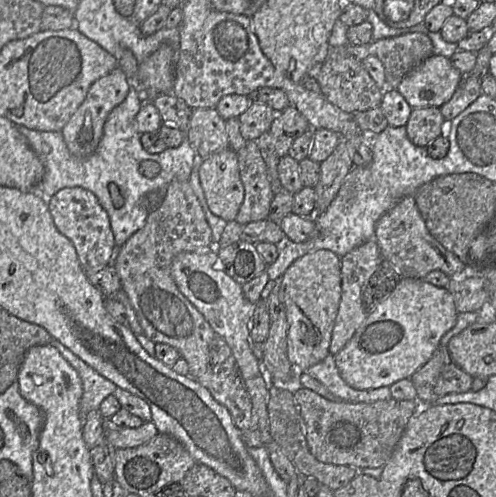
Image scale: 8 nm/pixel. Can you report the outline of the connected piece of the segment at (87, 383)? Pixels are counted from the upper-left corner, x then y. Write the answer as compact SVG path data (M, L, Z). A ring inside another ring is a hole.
M53 340L50 344L59 350L82 380L83 395L80 401L80 414L84 420L91 411L99 409L105 398L113 395L117 385L99 374L58 340Z

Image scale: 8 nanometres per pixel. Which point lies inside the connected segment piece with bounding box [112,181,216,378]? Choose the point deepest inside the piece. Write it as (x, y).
(144, 262)

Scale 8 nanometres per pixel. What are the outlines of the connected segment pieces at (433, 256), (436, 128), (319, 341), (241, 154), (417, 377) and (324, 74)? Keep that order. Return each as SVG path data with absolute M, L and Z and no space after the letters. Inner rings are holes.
M414 195L404 197L381 216L376 224L375 239L383 259L395 266L403 277L424 279L435 270L443 271L451 278L469 274L468 264L448 251L429 232Z
M415 108L405 125L407 136L413 144L427 147L442 135L444 122L445 119L440 108Z
M331 250L306 254L285 271L280 299L288 320L287 355L294 366L305 371L328 356L341 296L341 257Z
M247 140L245 146L236 153L245 195L235 221L245 225L250 222L266 220L268 218L270 205L275 193L272 189L272 185L268 177L267 166L260 153L257 141Z
M442 345L411 377L417 390L416 400L421 405L431 405L448 394L472 391L473 379L453 361L447 346Z
M326 59L313 74L326 99L344 112L356 113L380 107L384 91L374 82L360 60Z

